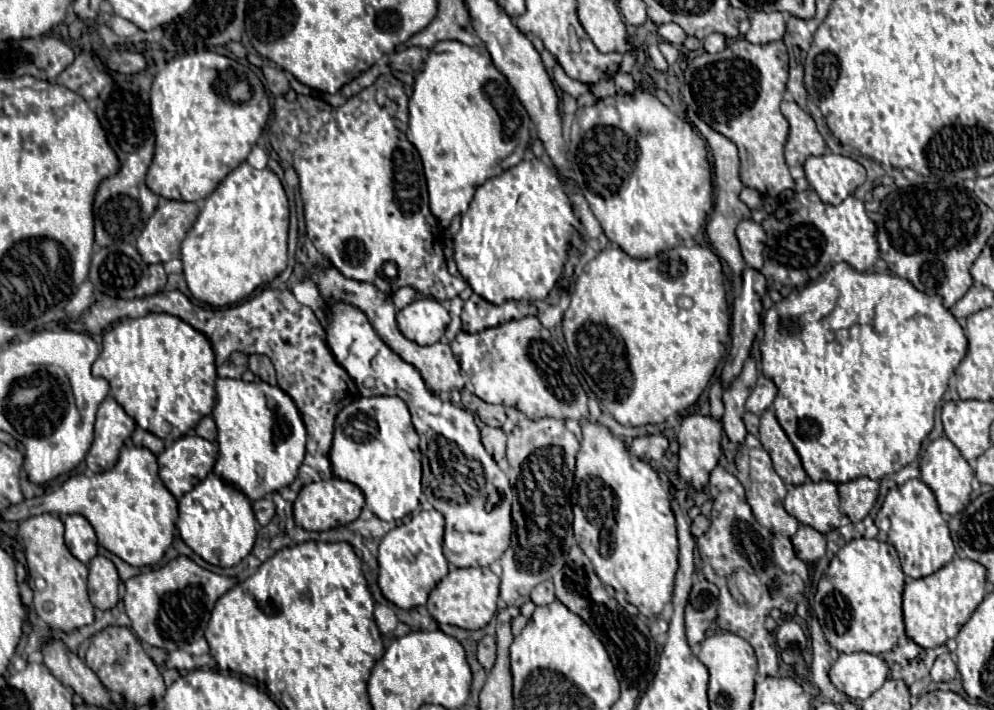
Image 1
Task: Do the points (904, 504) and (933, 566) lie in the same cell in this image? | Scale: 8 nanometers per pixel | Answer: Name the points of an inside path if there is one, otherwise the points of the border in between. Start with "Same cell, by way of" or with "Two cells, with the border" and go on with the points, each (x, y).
Same cell, by way of (931, 544), (935, 562)

